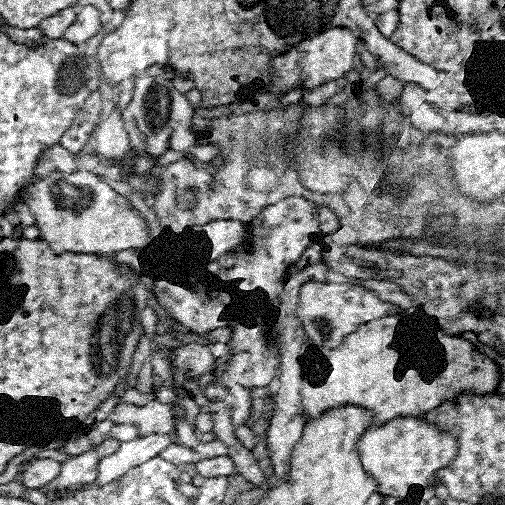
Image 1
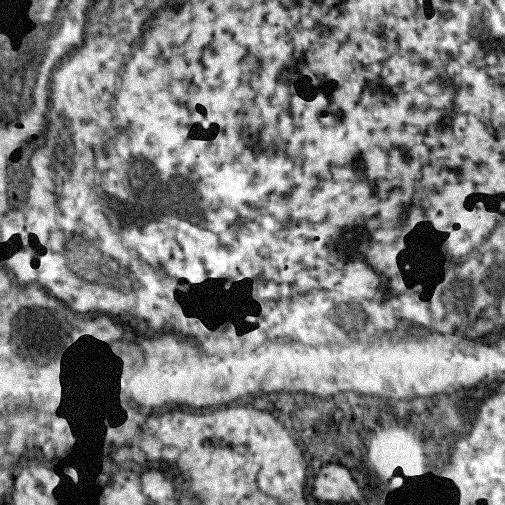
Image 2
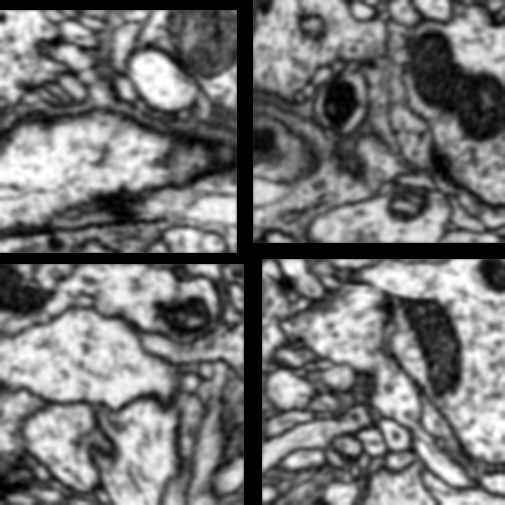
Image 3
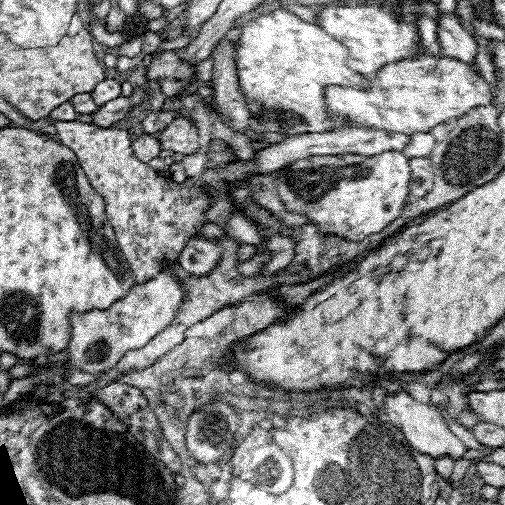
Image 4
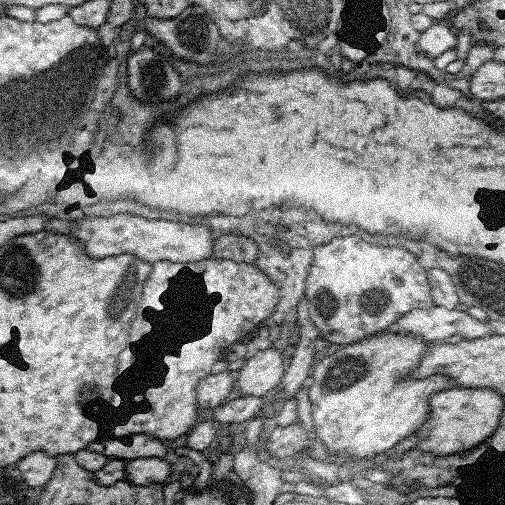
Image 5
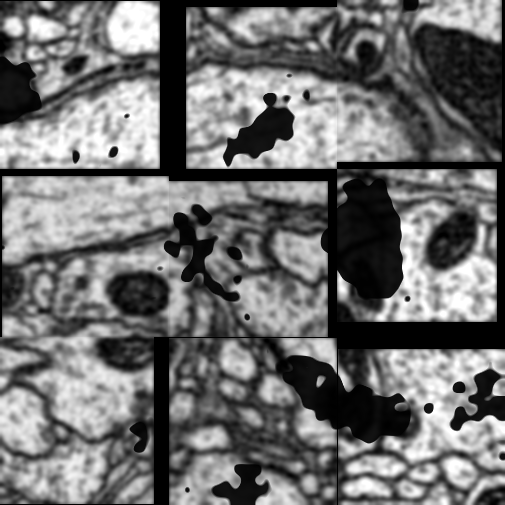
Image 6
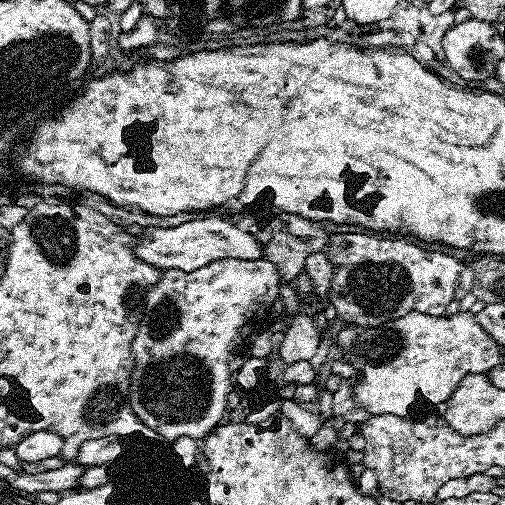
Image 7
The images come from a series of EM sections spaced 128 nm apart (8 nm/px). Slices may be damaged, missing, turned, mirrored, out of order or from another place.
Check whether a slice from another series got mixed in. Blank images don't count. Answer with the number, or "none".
2

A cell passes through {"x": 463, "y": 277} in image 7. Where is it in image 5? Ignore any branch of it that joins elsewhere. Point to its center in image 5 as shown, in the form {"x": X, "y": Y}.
{"x": 442, "y": 290}

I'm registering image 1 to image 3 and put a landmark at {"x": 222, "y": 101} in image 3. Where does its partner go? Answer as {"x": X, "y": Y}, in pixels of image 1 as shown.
{"x": 271, "y": 68}

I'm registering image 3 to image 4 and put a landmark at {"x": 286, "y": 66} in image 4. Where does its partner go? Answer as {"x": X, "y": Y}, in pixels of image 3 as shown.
{"x": 128, "y": 443}

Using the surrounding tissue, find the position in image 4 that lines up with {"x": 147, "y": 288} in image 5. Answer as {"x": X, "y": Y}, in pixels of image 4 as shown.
{"x": 131, "y": 255}

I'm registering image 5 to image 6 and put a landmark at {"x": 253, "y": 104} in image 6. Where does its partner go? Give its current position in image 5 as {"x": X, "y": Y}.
{"x": 287, "y": 96}

